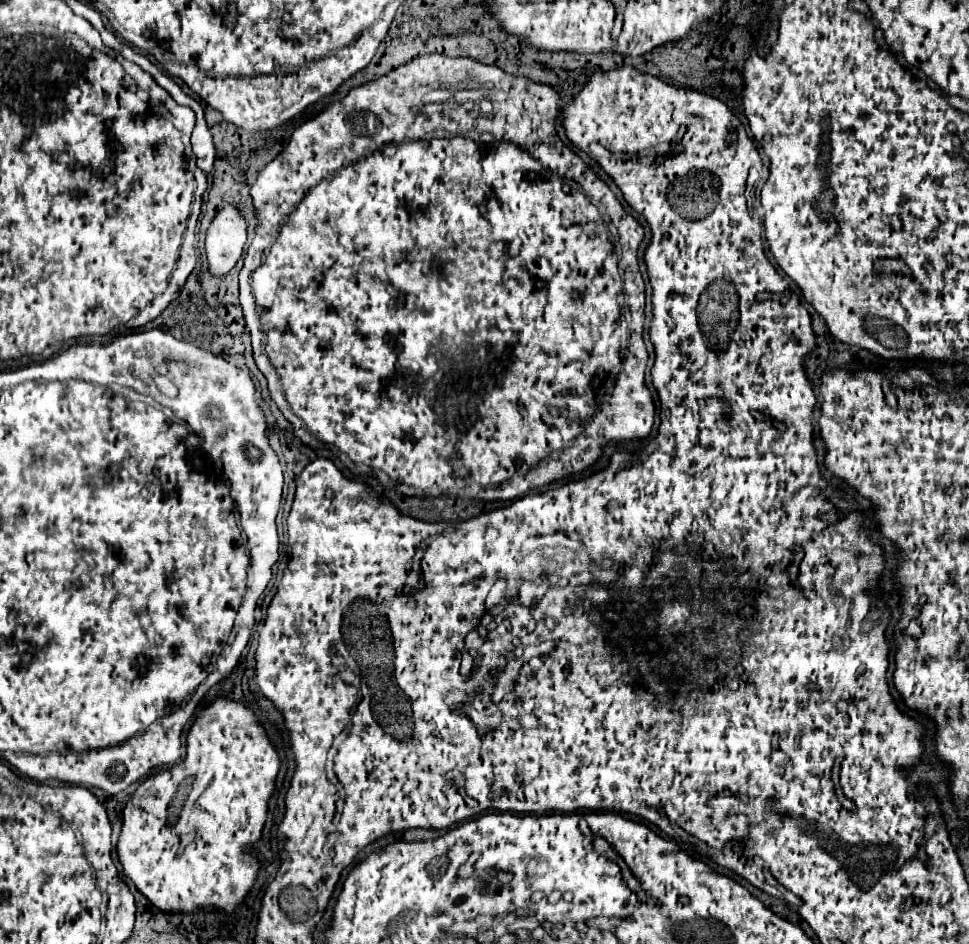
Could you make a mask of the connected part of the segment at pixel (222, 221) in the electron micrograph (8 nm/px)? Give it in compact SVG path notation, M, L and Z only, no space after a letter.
M226 204L208 228L206 256L208 268L214 278L226 276L242 256L246 244L246 222L238 210Z

